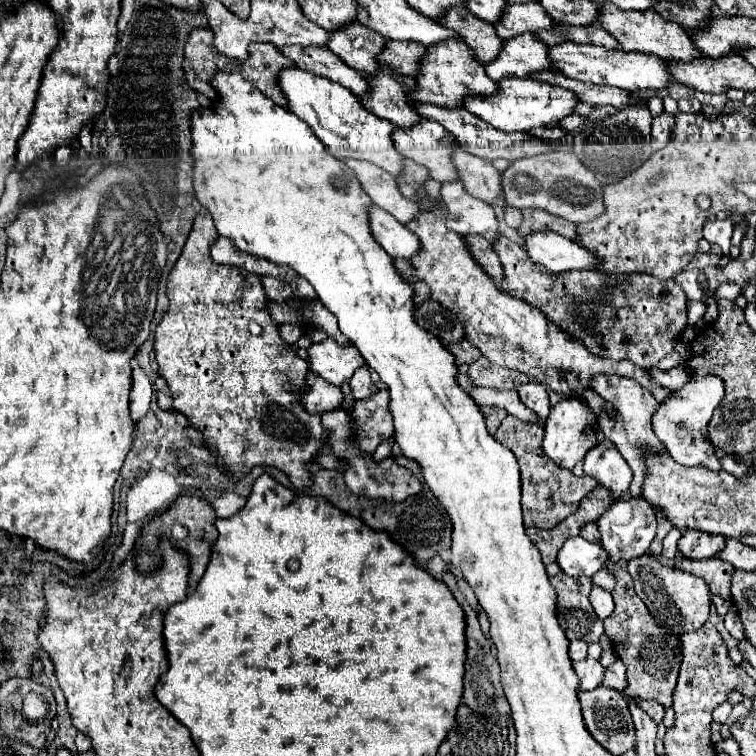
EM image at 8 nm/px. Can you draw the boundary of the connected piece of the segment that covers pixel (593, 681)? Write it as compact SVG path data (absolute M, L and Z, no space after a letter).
M585 658L583 662L573 664L573 670L579 676L579 688L581 690L597 688L601 684L603 672L605 672L605 668L597 660L593 660L593 658Z

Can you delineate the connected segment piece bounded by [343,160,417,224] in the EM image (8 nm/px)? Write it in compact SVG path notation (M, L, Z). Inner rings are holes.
M343 160L343 162L353 170L357 180L361 182L361 188L373 200L375 206L393 214L401 224L415 218L417 204L407 200L399 192L395 178L391 174L387 174L379 166L365 162L365 160Z

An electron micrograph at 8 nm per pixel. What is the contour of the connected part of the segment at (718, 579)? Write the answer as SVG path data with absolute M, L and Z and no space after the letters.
M675 556L675 562L679 570L683 572L689 572L693 576L699 576L705 580L705 584L709 586L711 594L717 594L721 596L723 600L729 600L731 598L731 586L729 586L729 580L731 580L731 572L733 572L733 566L729 562L723 562L719 558L705 558L705 560L689 560L689 558L683 558L683 556Z

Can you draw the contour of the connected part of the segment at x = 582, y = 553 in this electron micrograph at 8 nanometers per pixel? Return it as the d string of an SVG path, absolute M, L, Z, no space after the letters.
M575 536L575 538L569 538L559 550L557 564L565 574L573 578L579 578L579 576L591 578L595 572L599 572L605 566L605 558L609 556L605 554L605 548L601 546L601 542L589 542L581 536Z

